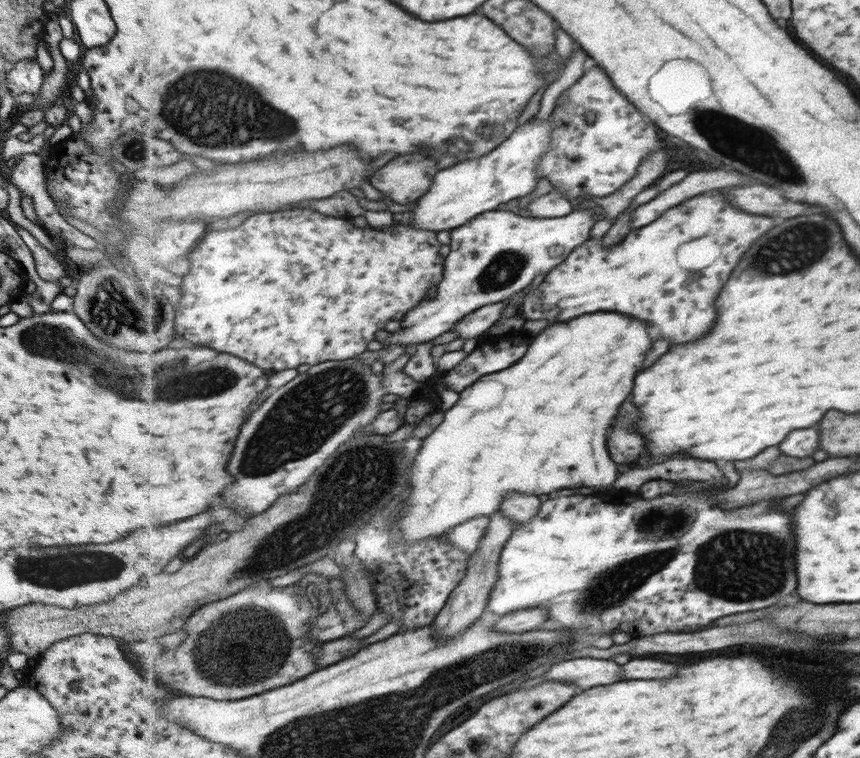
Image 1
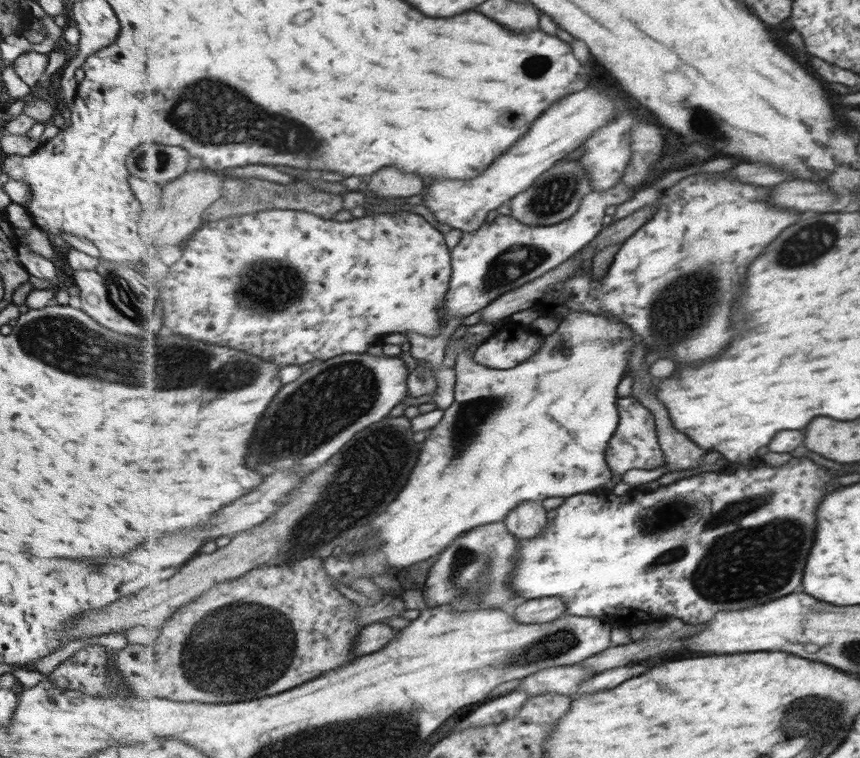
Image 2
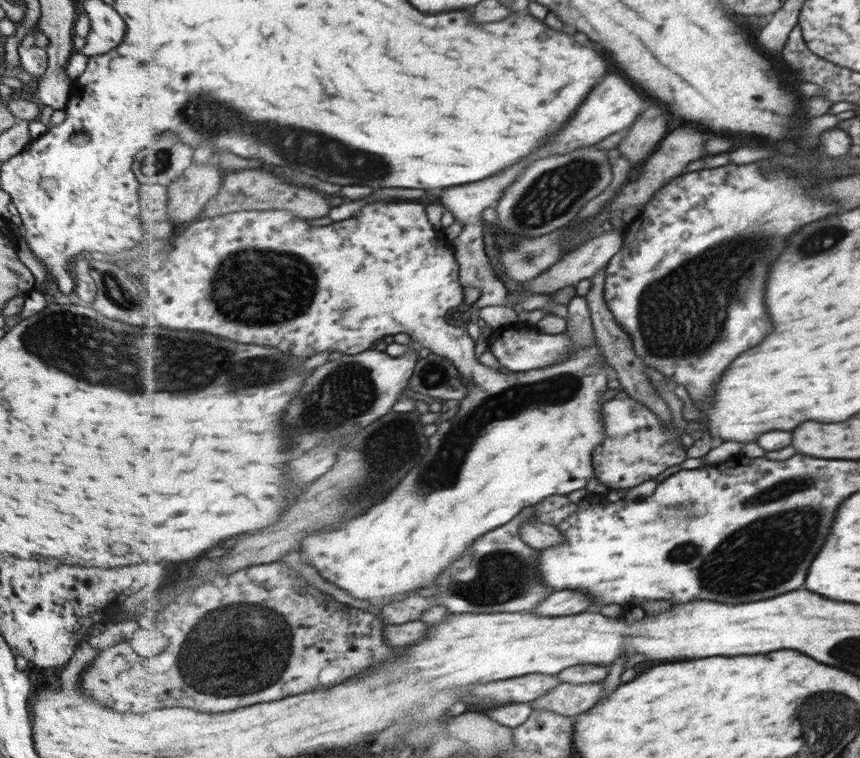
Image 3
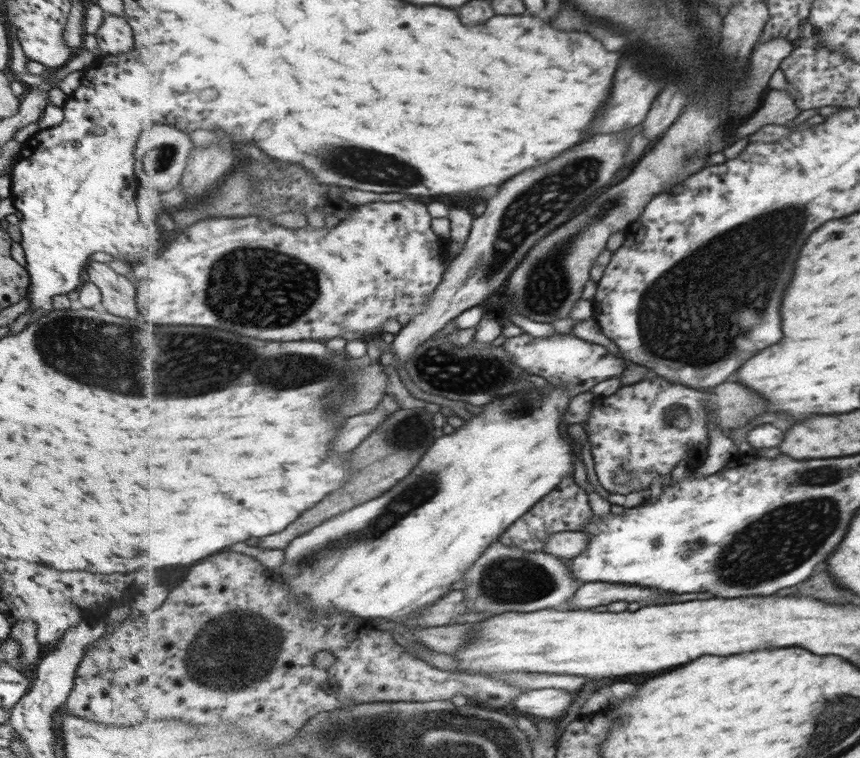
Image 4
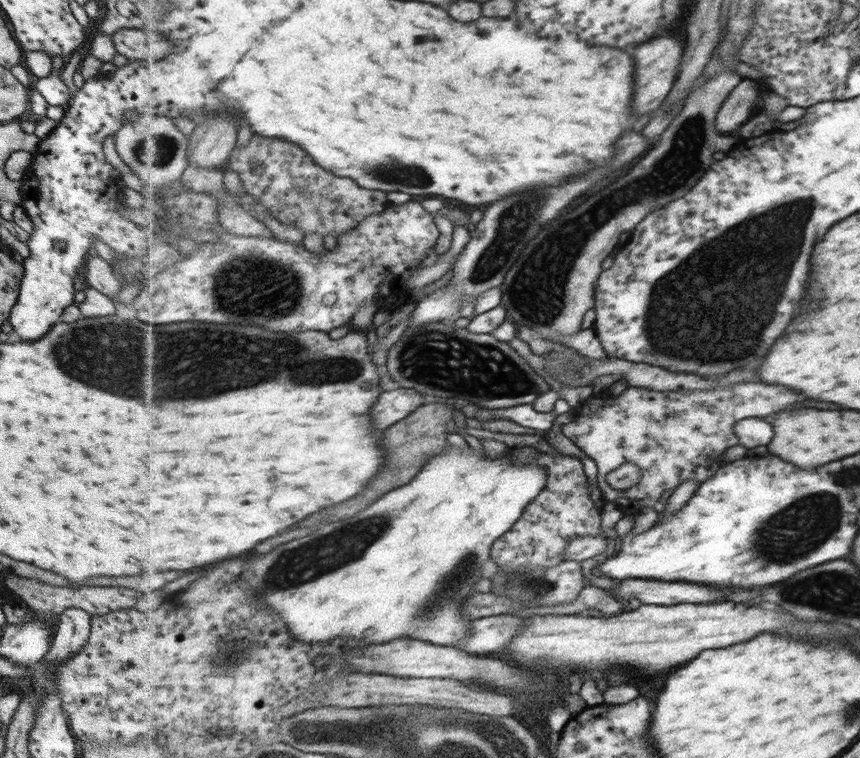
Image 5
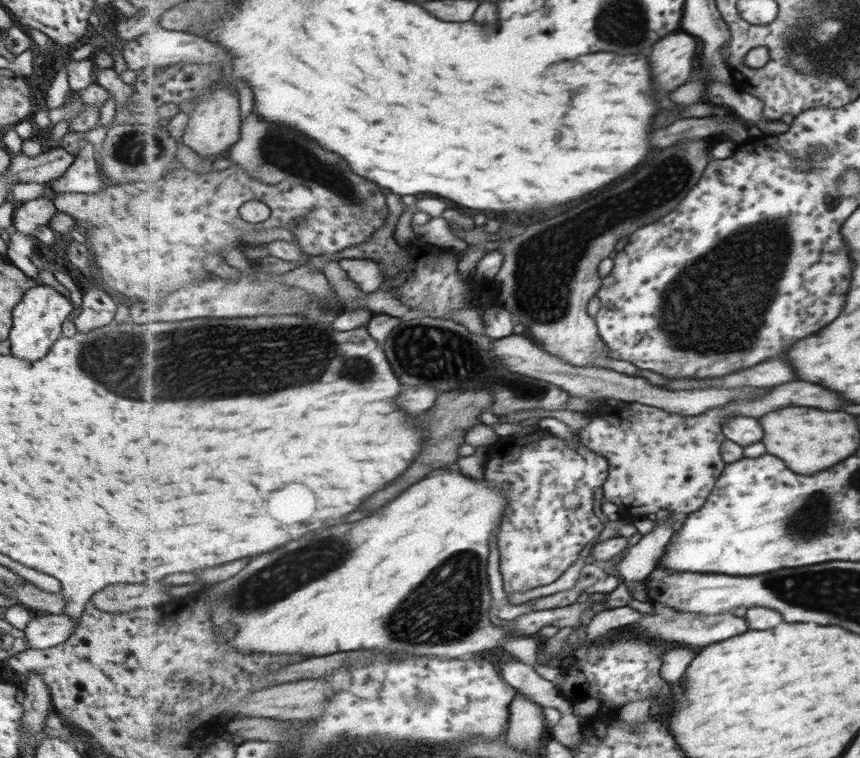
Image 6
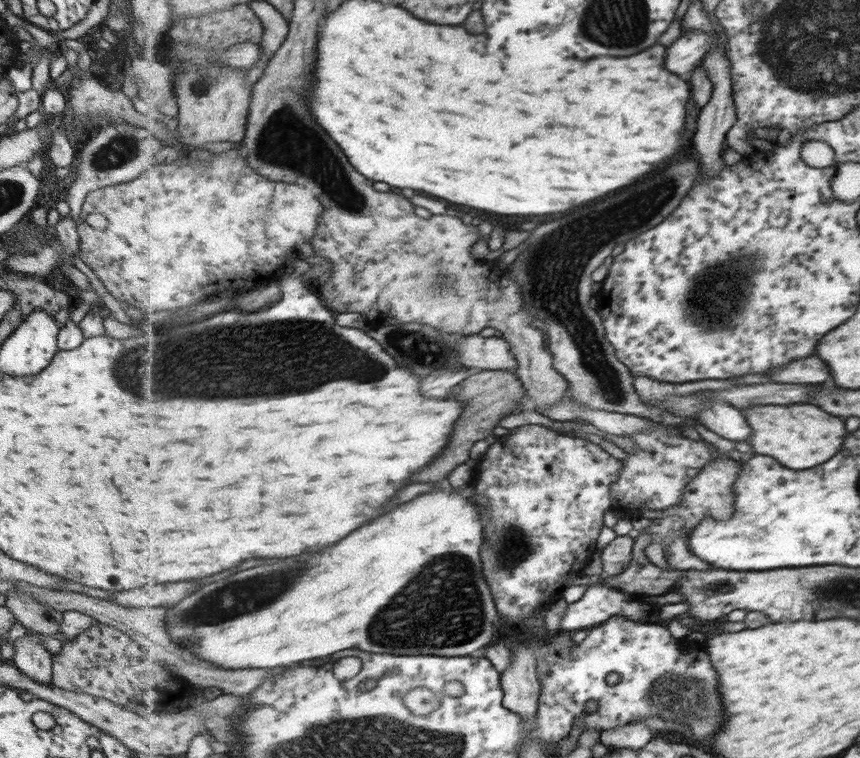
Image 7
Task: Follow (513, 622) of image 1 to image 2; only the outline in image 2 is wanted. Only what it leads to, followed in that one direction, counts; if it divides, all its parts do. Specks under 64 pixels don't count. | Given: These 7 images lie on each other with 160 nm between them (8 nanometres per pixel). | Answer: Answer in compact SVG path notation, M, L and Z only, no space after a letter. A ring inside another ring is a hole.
M538 598L538 600L524 600L524 602L526 604L522 604L514 616L521 623L554 622L568 610L566 600L562 598L542 598L542 600Z

